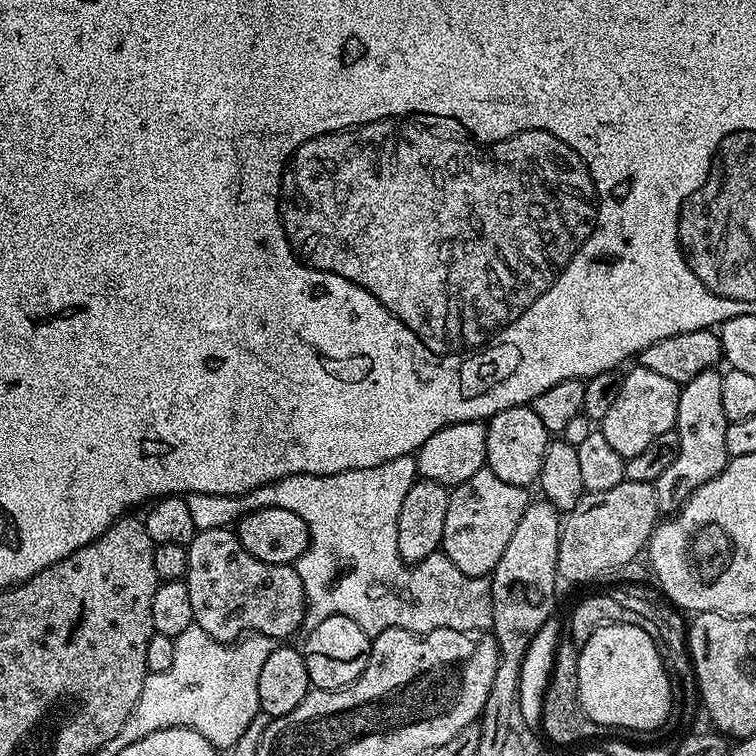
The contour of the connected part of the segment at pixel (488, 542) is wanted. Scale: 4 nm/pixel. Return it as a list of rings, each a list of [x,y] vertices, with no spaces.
[[[485,466],[455,485],[448,493],[446,527],[442,530],[442,551],[467,576],[488,576],[498,566],[498,558],[506,550],[518,521],[530,503],[528,488],[502,482]]]

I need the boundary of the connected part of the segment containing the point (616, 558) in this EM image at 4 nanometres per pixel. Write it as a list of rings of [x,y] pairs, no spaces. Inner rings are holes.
[[[624,479],[611,490],[585,492],[584,497],[567,513],[560,529],[556,563],[559,579],[569,580],[572,584],[599,581],[606,570],[637,559],[645,551],[657,523],[656,489],[652,484]]]

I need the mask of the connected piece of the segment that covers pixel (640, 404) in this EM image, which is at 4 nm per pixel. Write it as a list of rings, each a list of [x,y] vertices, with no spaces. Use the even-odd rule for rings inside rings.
[[[639,366],[632,367],[624,372],[622,391],[614,401],[614,406],[610,406],[606,418],[598,424],[606,442],[610,442],[610,446],[614,446],[614,450],[618,450],[618,454],[626,458],[642,454],[642,450],[646,450],[646,446],[650,446],[654,438],[675,429],[681,389],[681,385],[663,374],[654,374],[654,370],[646,370]]]

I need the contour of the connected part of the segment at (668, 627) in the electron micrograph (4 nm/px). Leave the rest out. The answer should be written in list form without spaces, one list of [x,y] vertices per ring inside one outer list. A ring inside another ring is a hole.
[[[622,584],[611,589],[611,596],[620,603],[625,610],[634,610],[639,620],[648,629],[650,638],[656,643],[660,657],[664,659],[664,666],[668,669],[668,681],[672,691],[672,709],[661,728],[650,732],[633,732],[627,743],[635,744],[664,744],[667,740],[675,741],[689,727],[696,708],[698,712],[698,689],[696,686],[696,671],[692,668],[692,661],[688,651],[688,633],[686,620],[681,609],[668,601],[663,592],[652,586],[643,584]],[[685,727],[685,728],[684,728]],[[684,728],[684,729],[683,729]]]

